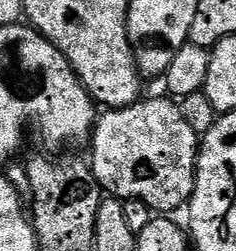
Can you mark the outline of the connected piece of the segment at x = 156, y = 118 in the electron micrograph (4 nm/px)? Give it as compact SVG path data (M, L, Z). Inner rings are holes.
M170 97L147 98L134 102L132 106L108 109L98 115L89 143L91 158L89 165L95 180L108 195L120 200L136 198L144 202L153 212L171 216L190 203L195 187L195 161L199 158L200 135L189 128L185 116L181 116L178 101Z

